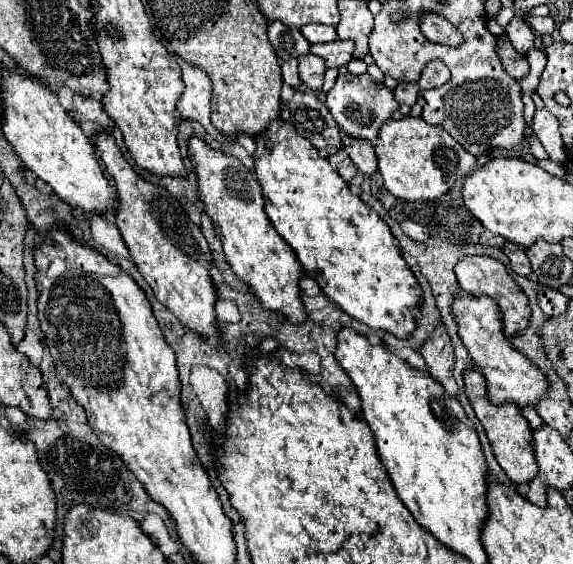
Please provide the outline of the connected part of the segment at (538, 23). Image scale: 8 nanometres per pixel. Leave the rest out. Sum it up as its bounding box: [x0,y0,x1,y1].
[529,16,555,34]

